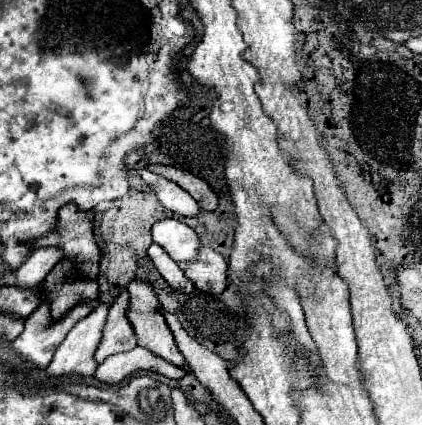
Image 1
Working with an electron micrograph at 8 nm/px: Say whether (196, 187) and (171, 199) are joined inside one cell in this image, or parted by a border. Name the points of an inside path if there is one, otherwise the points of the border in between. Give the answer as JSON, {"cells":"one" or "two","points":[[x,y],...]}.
{"cells":"two","points":[[146,168],[153,172],[153,174],[163,176],[163,178],[175,182],[177,186],[186,190],[197,201],[200,211]]}

